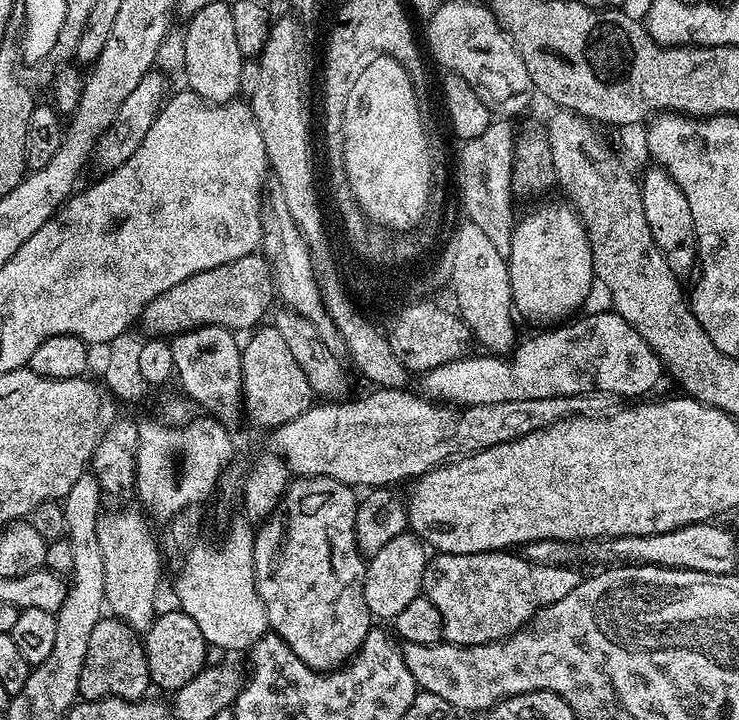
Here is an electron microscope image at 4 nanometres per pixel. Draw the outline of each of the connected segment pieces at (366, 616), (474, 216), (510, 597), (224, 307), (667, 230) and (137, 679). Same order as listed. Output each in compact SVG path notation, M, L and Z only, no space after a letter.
M309 476L288 485L280 507L254 532L254 582L266 610L269 629L319 672L341 668L359 652L366 634L374 627L364 593L365 557L356 548L354 518L358 496L347 484L325 476Z
M494 120L474 139L465 141L460 152L460 198L469 223L488 235L490 242L504 259L510 254L512 229L510 202L512 194L514 128L506 120Z
M508 550L478 554L441 552L433 555L428 565L431 568L452 568L452 572L456 572L456 568L468 568L468 580L456 580L456 576L452 576L452 580L432 580L432 593L428 599L438 606L438 614L442 614L444 640L449 644L491 644L494 640L507 640L525 627L540 609L566 598L566 594L577 588L582 579L581 573L576 573L569 566L531 564L523 555Z
M263 254L243 256L234 262L214 266L214 270L194 274L186 278L186 282L178 282L178 286L170 286L166 294L158 294L154 302L147 304L138 324L152 338L171 338L207 324L216 324L219 328L229 330L252 330L263 321L260 319L267 314L275 296L275 282L267 257Z
M651 166L639 177L640 193L642 194L642 210L646 210L646 223L650 225L650 234L664 254L672 273L678 278L684 278L688 271L695 269L698 264L696 255L696 231L694 218L690 215L690 202L686 202L686 194L670 178L665 168Z
M101 618L90 633L90 647L86 650L86 662L80 679L80 696L84 700L105 700L107 696L138 700L147 697L148 688L152 687L141 637L120 620Z

